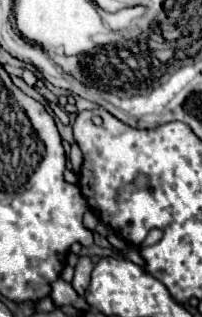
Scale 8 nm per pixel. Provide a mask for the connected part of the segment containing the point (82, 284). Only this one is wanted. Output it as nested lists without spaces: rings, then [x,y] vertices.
[[[81,255],[81,257],[79,257],[79,261],[77,261],[77,265],[75,265],[75,275],[73,275],[73,281],[71,281],[73,289],[75,289],[75,291],[77,291],[81,296],[83,296],[85,289],[87,289],[87,285],[89,285],[91,269],[93,269],[91,259]]]

